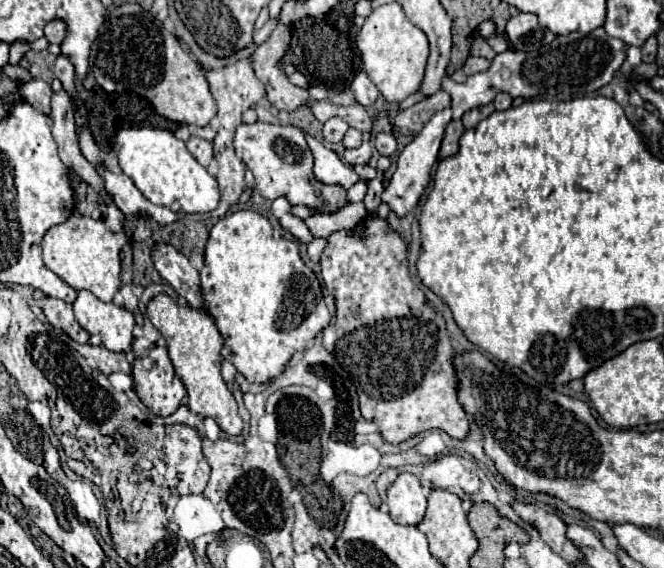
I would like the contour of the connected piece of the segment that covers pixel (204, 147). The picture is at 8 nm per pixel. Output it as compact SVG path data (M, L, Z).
M191 135L191 139L187 141L187 149L191 151L191 155L203 165L203 167L209 167L211 159L213 159L213 145L197 135Z

